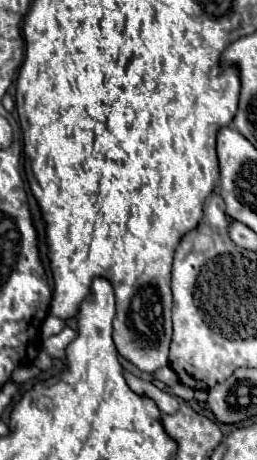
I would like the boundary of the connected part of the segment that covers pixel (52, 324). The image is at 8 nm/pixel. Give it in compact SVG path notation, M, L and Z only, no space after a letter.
M48 315L42 323L42 327L40 328L39 337L41 340L45 340L46 338L59 333L65 326L63 320L55 317L53 315Z

